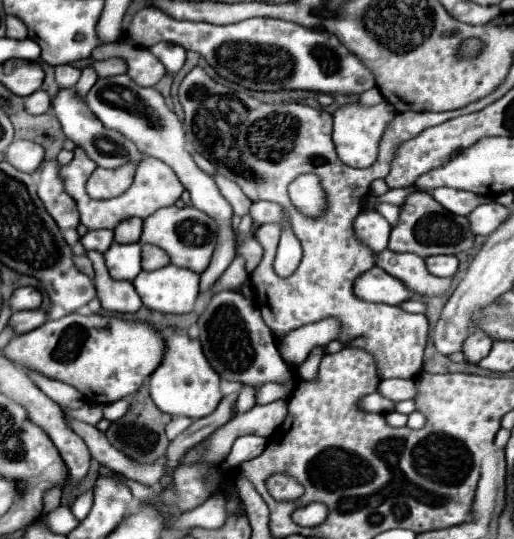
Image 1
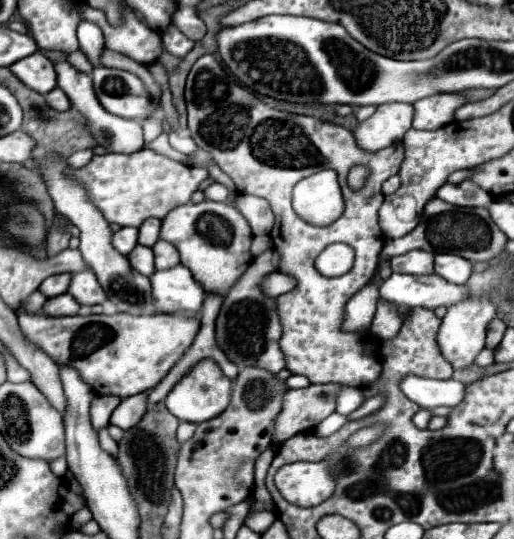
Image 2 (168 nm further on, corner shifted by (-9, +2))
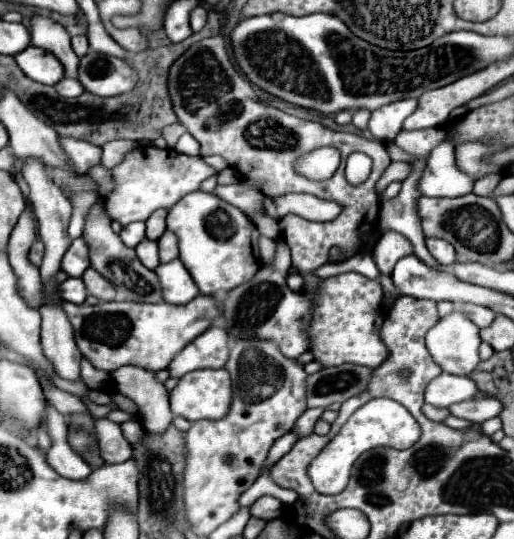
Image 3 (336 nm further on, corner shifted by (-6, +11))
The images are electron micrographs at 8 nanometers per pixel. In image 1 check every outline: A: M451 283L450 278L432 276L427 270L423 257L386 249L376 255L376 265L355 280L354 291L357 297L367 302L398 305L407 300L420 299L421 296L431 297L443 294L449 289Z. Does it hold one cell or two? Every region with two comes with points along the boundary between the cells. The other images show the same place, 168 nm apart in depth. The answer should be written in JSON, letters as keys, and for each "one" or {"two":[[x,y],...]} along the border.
{"A":{"two":[[375,265],[400,279],[421,295]]}}

